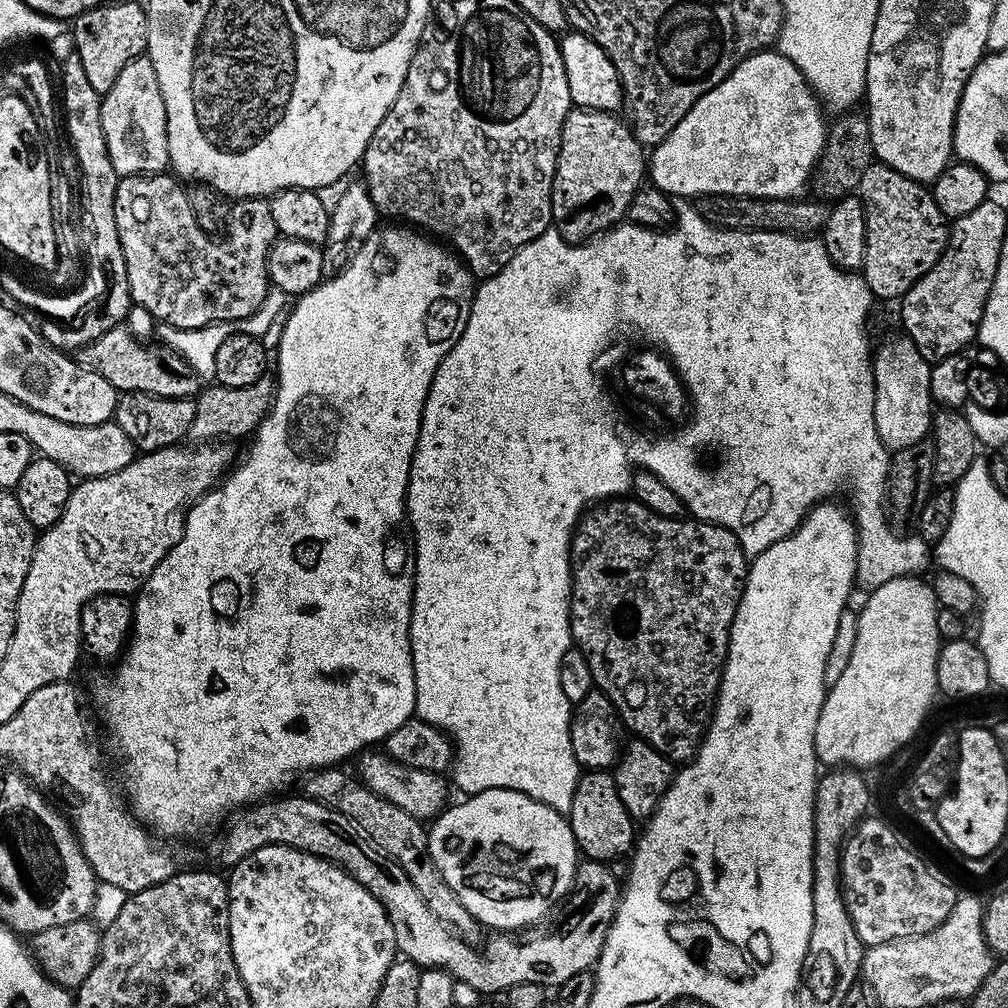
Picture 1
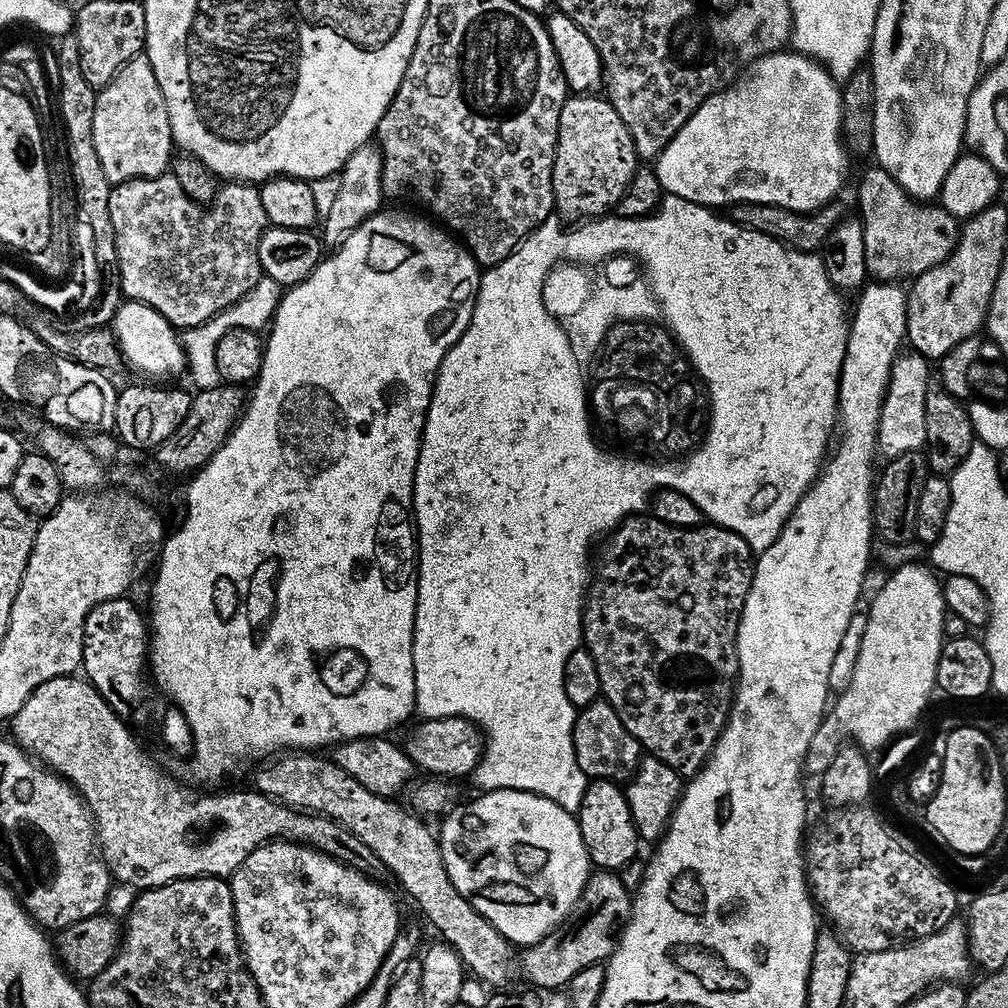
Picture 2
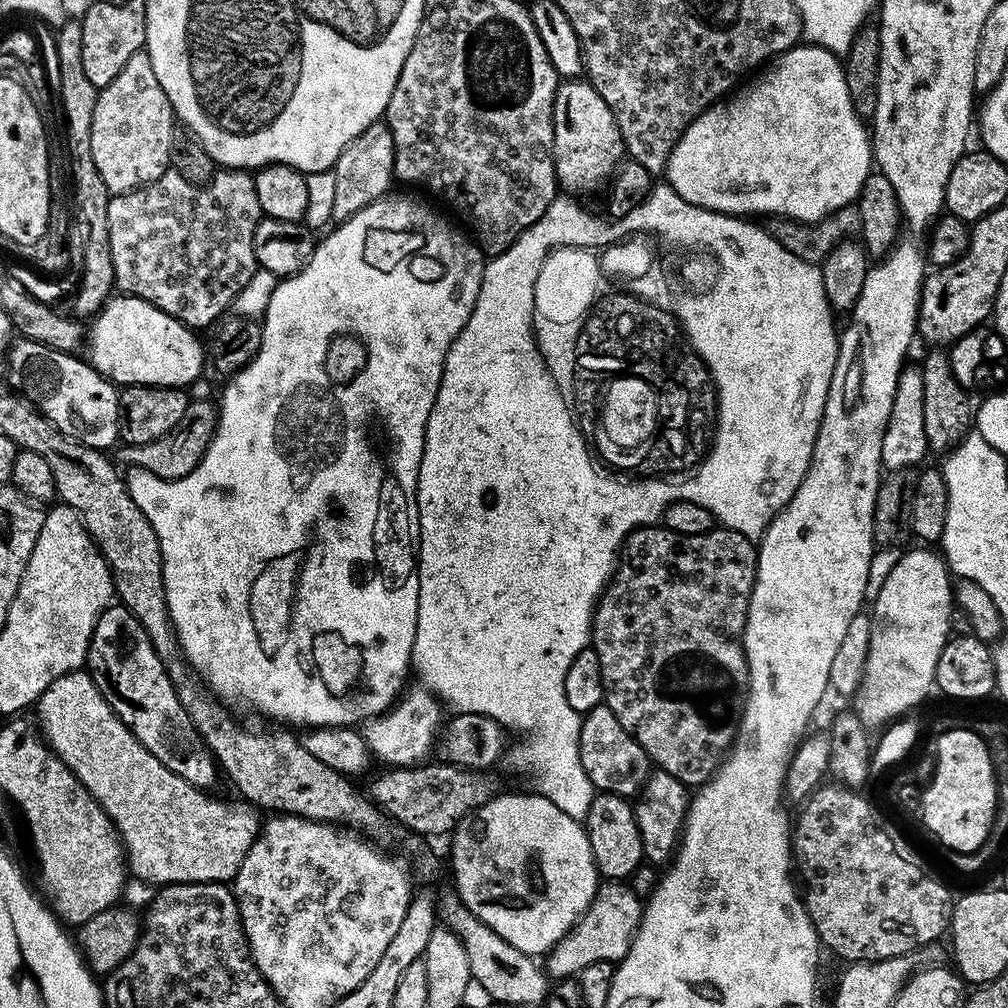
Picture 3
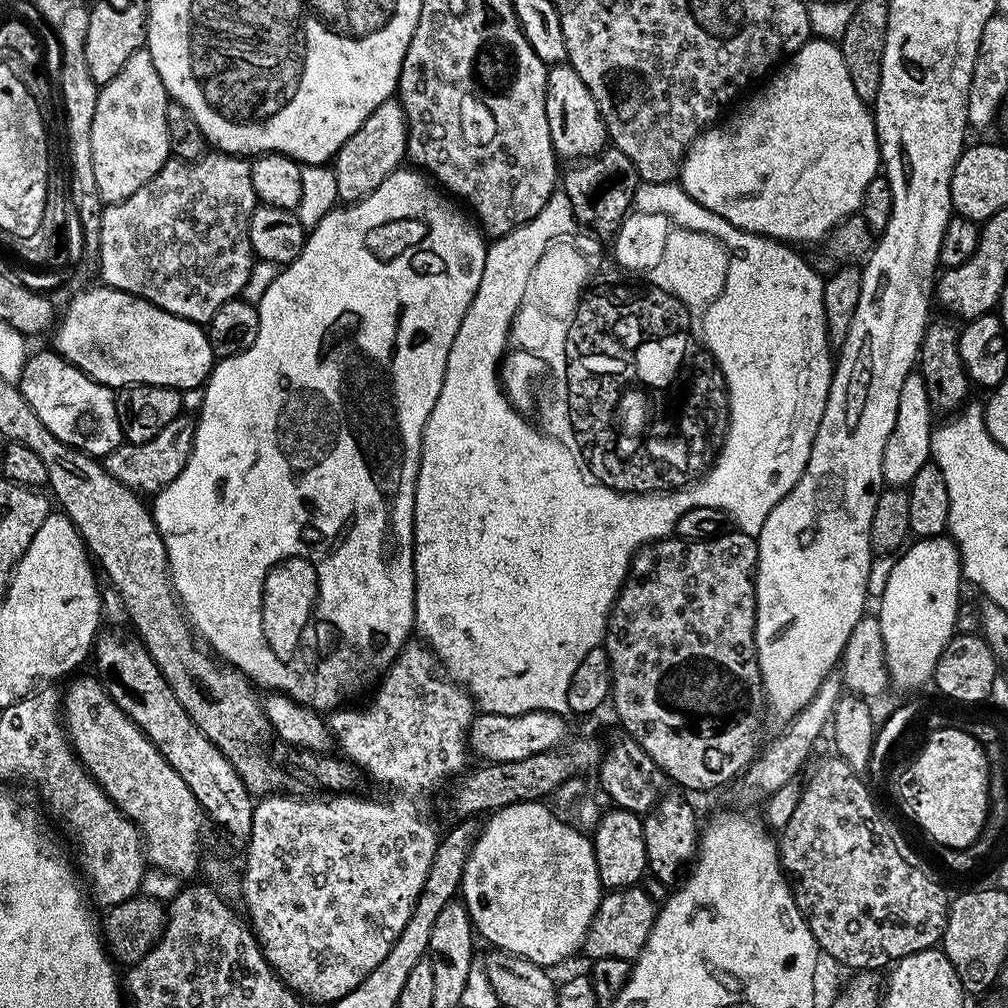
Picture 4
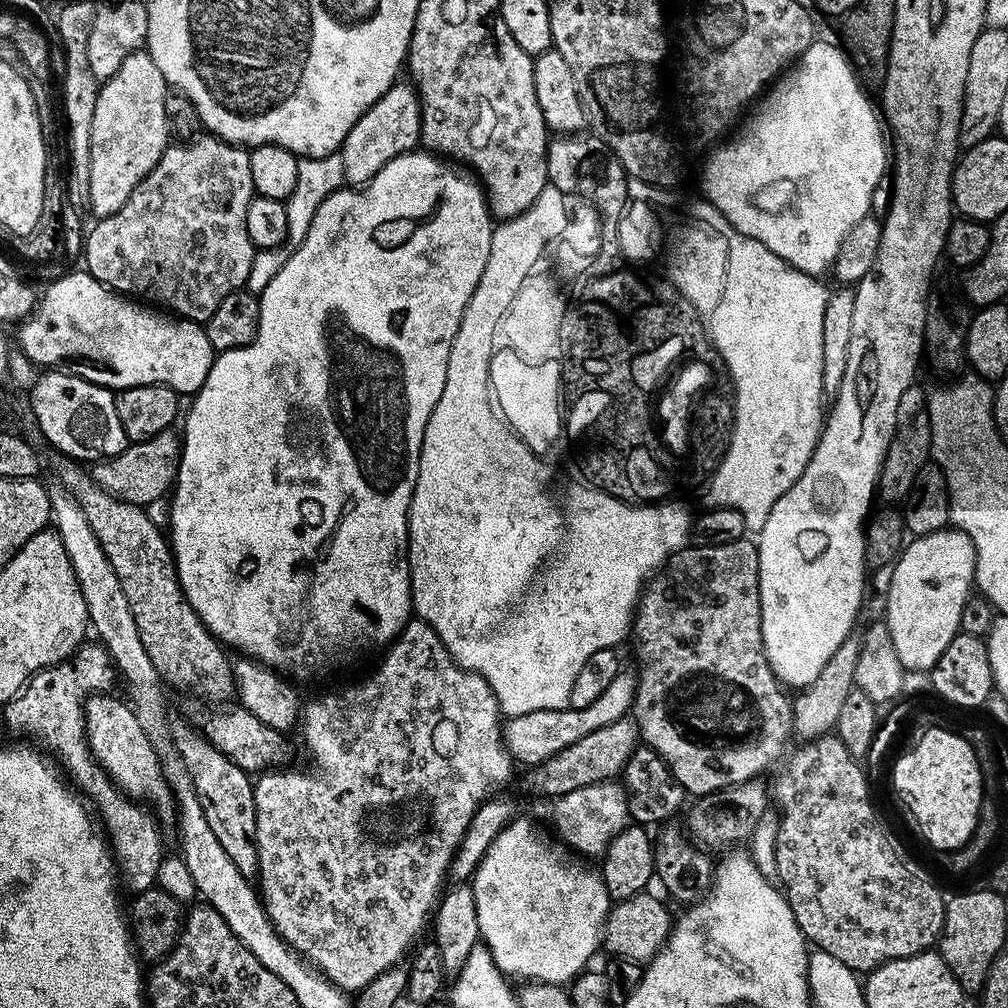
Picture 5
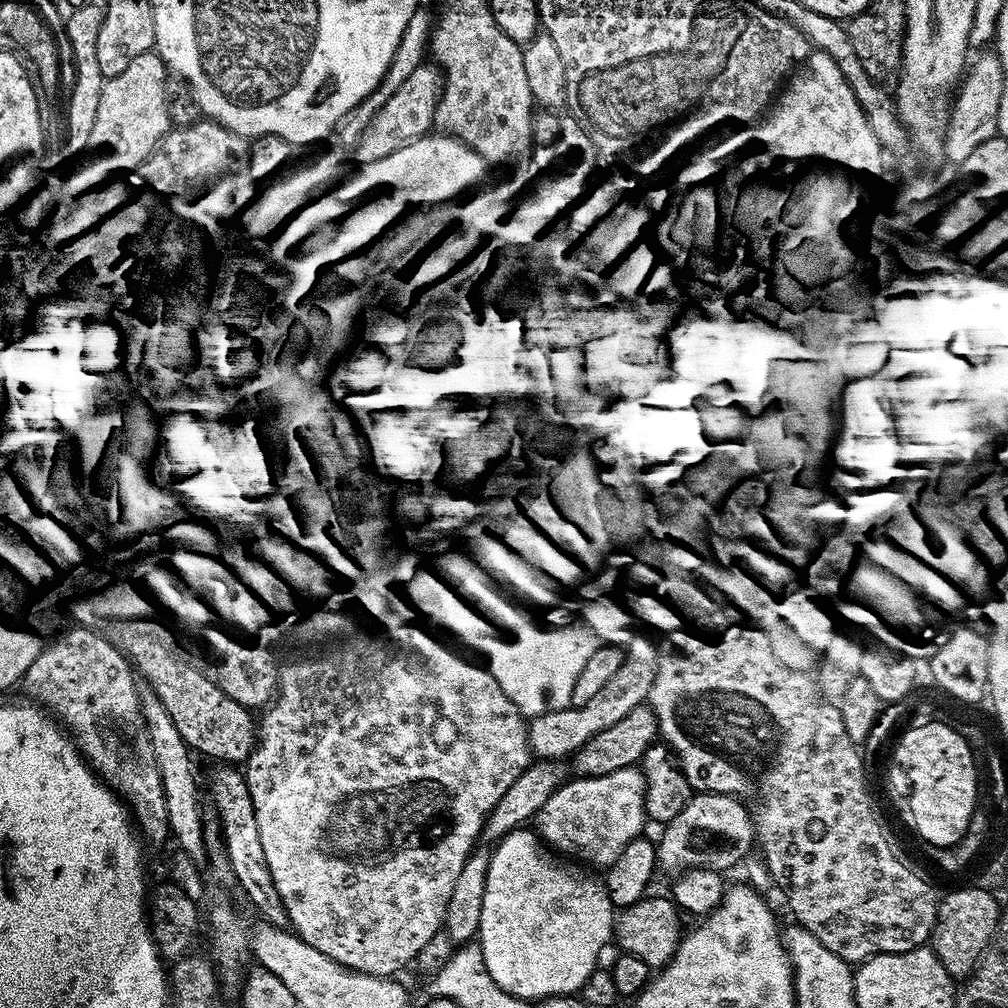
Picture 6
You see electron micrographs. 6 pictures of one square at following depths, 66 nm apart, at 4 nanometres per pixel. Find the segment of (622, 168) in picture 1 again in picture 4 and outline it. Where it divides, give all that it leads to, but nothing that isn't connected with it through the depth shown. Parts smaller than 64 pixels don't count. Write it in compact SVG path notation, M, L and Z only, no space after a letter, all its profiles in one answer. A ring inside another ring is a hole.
M567 63L549 67L546 86L546 122L550 122L550 138L561 161L579 162L597 156L609 143L602 114L582 78Z

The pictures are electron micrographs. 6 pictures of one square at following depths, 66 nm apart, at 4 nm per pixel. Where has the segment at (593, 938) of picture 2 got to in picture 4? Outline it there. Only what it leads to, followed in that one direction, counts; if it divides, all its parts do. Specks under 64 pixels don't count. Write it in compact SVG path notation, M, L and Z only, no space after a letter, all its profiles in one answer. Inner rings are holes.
M640 886L613 888L601 895L600 905L582 945L583 951L588 951L589 961L598 958L622 958L632 962L640 955L646 946L646 938L650 938L650 930L658 911L657 901L652 901L642 889Z

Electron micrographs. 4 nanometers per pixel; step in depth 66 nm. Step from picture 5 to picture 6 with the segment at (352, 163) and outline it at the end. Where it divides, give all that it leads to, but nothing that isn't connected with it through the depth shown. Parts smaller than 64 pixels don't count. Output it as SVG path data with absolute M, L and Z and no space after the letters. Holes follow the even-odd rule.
M425 62L390 94L386 100L386 106L370 118L366 130L356 139L354 151L356 151L357 165L373 164L375 160L386 158L386 154L394 154L394 150L402 150L410 142L429 135L433 131L436 122L436 103L440 100L440 91L444 88L442 73L435 63Z

